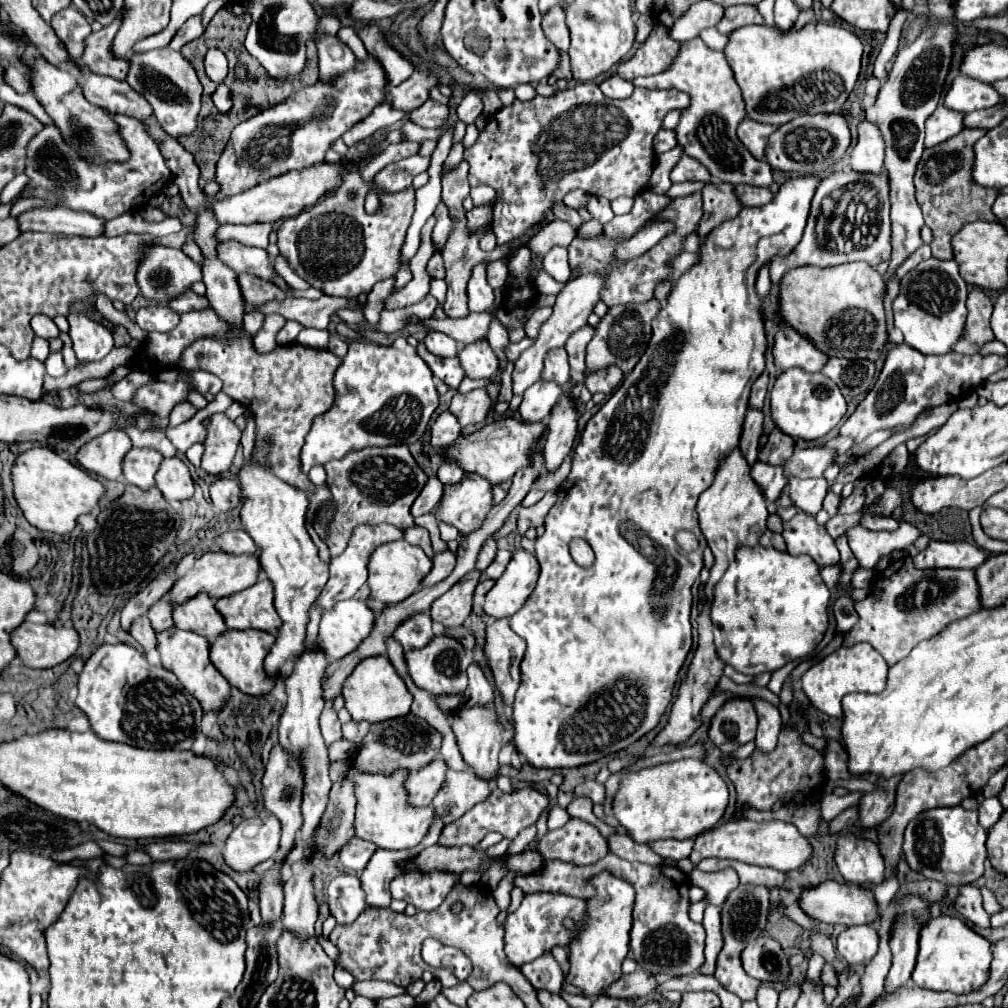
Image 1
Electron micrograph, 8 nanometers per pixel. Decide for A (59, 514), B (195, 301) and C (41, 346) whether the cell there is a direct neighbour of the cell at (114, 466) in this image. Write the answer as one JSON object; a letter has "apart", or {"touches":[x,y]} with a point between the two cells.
{"A":{"touches":[87,470]},"B":"apart","C":"apart"}

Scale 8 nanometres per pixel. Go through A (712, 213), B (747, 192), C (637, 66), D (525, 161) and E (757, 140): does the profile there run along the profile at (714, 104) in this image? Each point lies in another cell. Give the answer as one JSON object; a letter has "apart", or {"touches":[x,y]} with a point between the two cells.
{"A":{"touches":[723,181]},"B":{"touches":[748,183]},"C":{"touches":[662,69]},"D":{"touches":[669,89]},"E":{"touches":[743,143]}}

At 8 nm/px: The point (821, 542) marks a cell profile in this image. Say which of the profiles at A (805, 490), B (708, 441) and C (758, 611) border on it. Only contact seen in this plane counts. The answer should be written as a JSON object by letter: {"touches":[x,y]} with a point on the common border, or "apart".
{"A":{"touches":[807,512]},"B":"apart","C":{"touches":[804,554]}}

